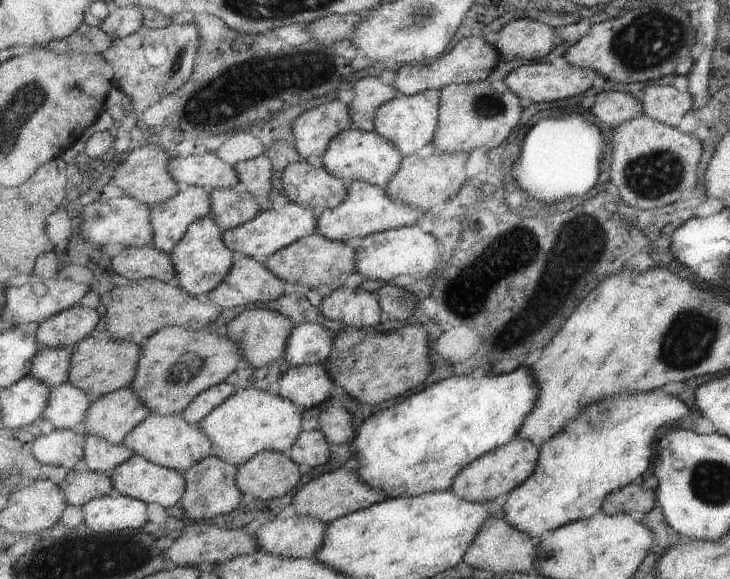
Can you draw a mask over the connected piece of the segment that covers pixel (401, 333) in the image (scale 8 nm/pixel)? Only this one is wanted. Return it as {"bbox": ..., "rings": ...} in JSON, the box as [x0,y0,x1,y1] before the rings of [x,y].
{"bbox":[323,324,433,408],"rings":[[[413,324],[411,326],[405,325],[397,330],[388,332],[375,332],[373,330],[355,328],[343,329],[338,334],[335,334],[333,350],[329,360],[326,360],[323,365],[336,382],[339,390],[344,390],[349,396],[366,405],[382,408],[387,404],[404,399],[411,390],[421,386],[427,380],[427,376],[431,374],[433,367],[430,362],[432,344],[429,345],[427,338],[429,338],[429,334],[427,334],[427,330],[422,324],[419,324],[419,326],[417,324],[415,326]]]}

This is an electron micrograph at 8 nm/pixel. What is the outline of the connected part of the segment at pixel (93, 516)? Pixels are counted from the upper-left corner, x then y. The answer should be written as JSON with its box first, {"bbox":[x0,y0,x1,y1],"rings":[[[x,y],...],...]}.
{"bbox":[82,493,150,534],"rings":[[[117,493],[82,506],[85,526],[97,534],[124,532],[126,528],[141,530],[150,521],[148,510],[146,502]]]}

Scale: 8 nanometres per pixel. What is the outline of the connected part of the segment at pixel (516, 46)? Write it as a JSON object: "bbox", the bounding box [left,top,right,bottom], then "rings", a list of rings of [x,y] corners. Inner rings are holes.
{"bbox":[493,19,560,60],"rings":[[[515,19],[507,23],[498,31],[498,39],[493,46],[499,51],[502,58],[520,58],[521,60],[545,60],[549,52],[560,43],[555,38],[555,27],[533,19]]]}

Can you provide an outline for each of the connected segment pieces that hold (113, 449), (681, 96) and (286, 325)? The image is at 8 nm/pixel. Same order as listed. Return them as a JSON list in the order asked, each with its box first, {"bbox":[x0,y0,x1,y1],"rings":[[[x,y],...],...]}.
[{"bbox":[84,435,135,474],"rings":[[[87,435],[84,447],[88,468],[106,474],[110,474],[135,455],[135,451],[125,445],[114,445],[97,435]]]},{"bbox":[638,85,692,127],"rings":[[[671,85],[647,86],[638,101],[643,115],[668,127],[676,127],[680,118],[692,108],[691,95]]]},{"bbox":[225,308,294,369],"rings":[[[255,308],[243,311],[230,320],[226,325],[225,336],[241,348],[242,365],[260,369],[285,358],[288,338],[294,327],[292,321],[277,311]]]}]

